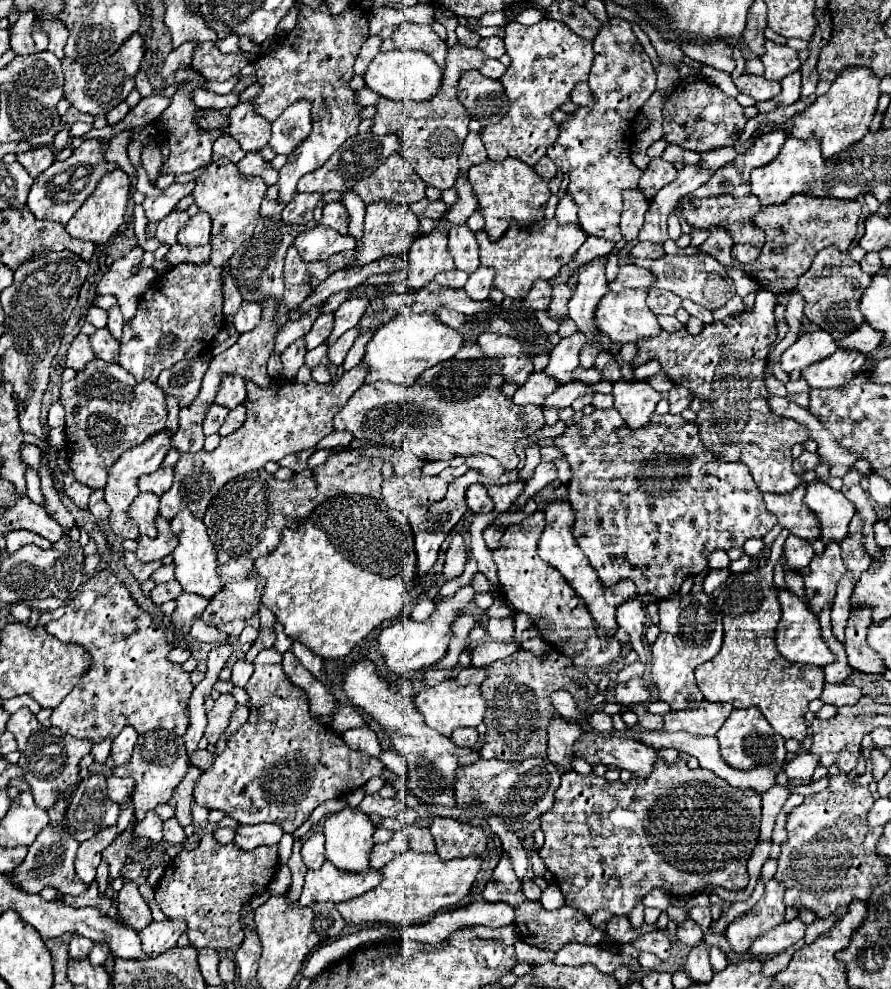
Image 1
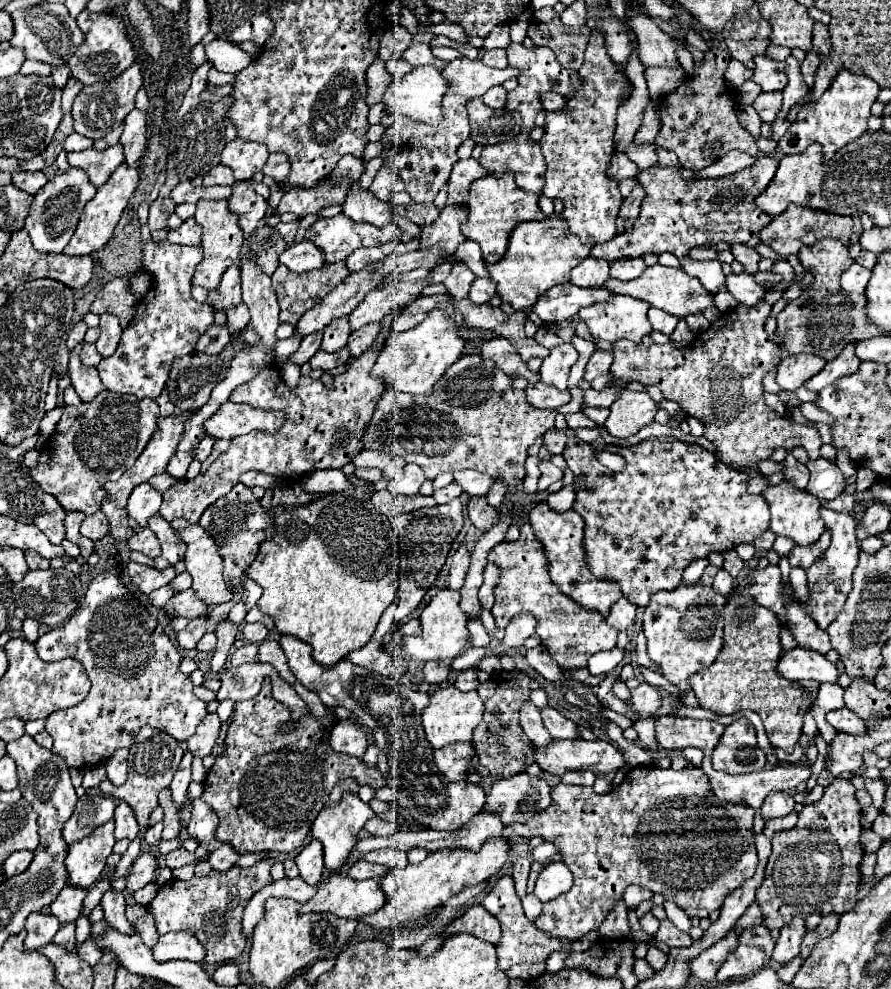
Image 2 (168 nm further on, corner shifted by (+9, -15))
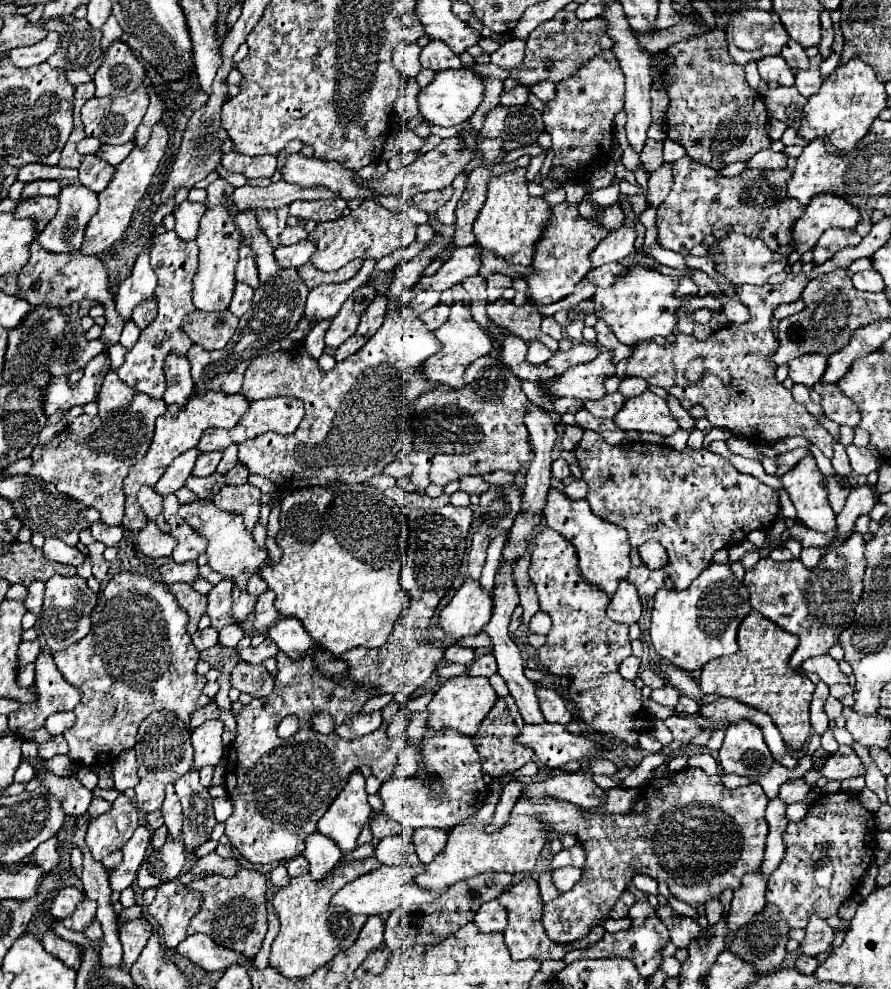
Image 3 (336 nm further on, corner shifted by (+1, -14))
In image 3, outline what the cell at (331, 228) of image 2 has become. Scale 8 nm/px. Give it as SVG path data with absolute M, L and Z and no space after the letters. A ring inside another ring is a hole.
M366 200L356 210L352 210L348 216L342 216L326 224L324 222L316 224L316 230L308 234L308 240L316 244L316 252L312 254L310 262L318 270L330 272L330 270L342 268L344 264L356 258L380 260L382 256L388 256L394 250L408 246L414 238L416 238L416 224L412 224L406 214L386 210L374 200Z

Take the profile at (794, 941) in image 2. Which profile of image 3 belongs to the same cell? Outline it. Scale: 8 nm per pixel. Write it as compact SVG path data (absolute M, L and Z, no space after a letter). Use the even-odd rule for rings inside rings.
M812 916L806 926L806 938L800 944L800 952L808 956L816 956L820 952L828 952L834 940L834 928L828 926L826 920L820 916Z

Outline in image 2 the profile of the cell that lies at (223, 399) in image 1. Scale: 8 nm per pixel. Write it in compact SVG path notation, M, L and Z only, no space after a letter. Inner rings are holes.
M226 401L204 423L204 429L208 435L216 439L232 439L236 435L244 435L254 429L264 429L272 433L282 423L284 423L282 411L260 411L250 405L238 405L238 403Z

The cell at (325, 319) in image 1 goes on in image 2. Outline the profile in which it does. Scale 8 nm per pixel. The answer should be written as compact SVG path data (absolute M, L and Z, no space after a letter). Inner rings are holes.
M346 317L342 319L334 319L330 321L326 327L324 327L324 335L322 335L322 345L320 345L320 351L338 351L346 345L348 341L348 321Z

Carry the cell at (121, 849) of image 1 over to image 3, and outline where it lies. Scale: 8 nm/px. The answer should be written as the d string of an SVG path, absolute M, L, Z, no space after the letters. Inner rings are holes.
M144 918L130 920L130 922L120 926L120 942L124 946L122 966L126 970L130 970L132 964L138 960L138 956L140 956L142 948L146 946L150 934L152 934L152 926Z

